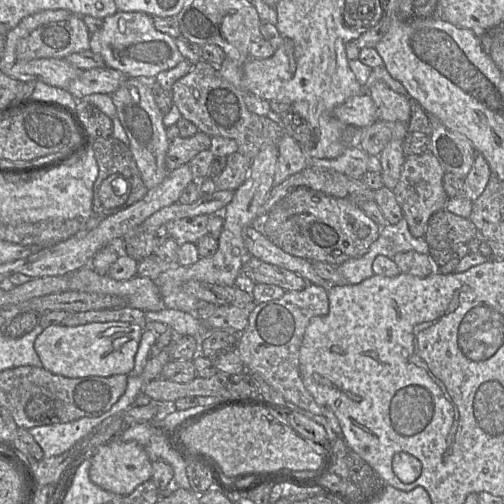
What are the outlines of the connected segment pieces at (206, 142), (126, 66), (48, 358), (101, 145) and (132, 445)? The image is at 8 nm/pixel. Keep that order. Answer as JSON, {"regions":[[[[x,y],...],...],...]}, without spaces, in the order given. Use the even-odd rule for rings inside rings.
{"regions":[[[[201,131],[189,138],[175,138],[169,144],[165,159],[168,172],[188,164],[198,153],[209,149],[210,145],[211,137]]],[[[121,12],[103,19],[100,30],[90,36],[90,50],[99,54],[106,67],[114,68],[126,77],[154,80],[159,73],[178,65],[184,57],[176,46],[175,39],[158,31],[153,19],[143,12]]],[[[123,321],[78,326],[57,324],[45,328],[36,338],[34,346],[43,367],[53,374],[68,378],[129,375],[134,369],[143,332],[139,325]]],[[[109,136],[93,140],[91,147],[98,164],[98,176],[93,184],[93,214],[106,217],[121,211],[141,200],[149,190],[140,175],[136,162],[128,145],[121,140]],[[119,173],[128,179],[131,184],[131,193],[126,202],[120,207],[106,208],[99,198],[99,189],[102,181],[108,176]]],[[[111,440],[99,446],[91,457],[89,477],[102,489],[118,495],[128,495],[153,475],[153,462],[146,450],[135,441]]]]}

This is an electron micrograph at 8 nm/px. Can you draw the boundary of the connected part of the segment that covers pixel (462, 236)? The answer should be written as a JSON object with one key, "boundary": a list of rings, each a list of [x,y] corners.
{"boundary":[[[444,208],[429,218],[424,239],[430,249],[452,249],[459,244],[467,244],[476,235],[477,229],[469,218]]]}

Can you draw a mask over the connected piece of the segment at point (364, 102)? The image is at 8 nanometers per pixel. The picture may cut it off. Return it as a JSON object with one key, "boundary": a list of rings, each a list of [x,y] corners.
{"boundary":[[[363,92],[337,106],[333,110],[333,115],[345,125],[361,129],[369,127],[378,120],[377,107],[368,92]]]}

